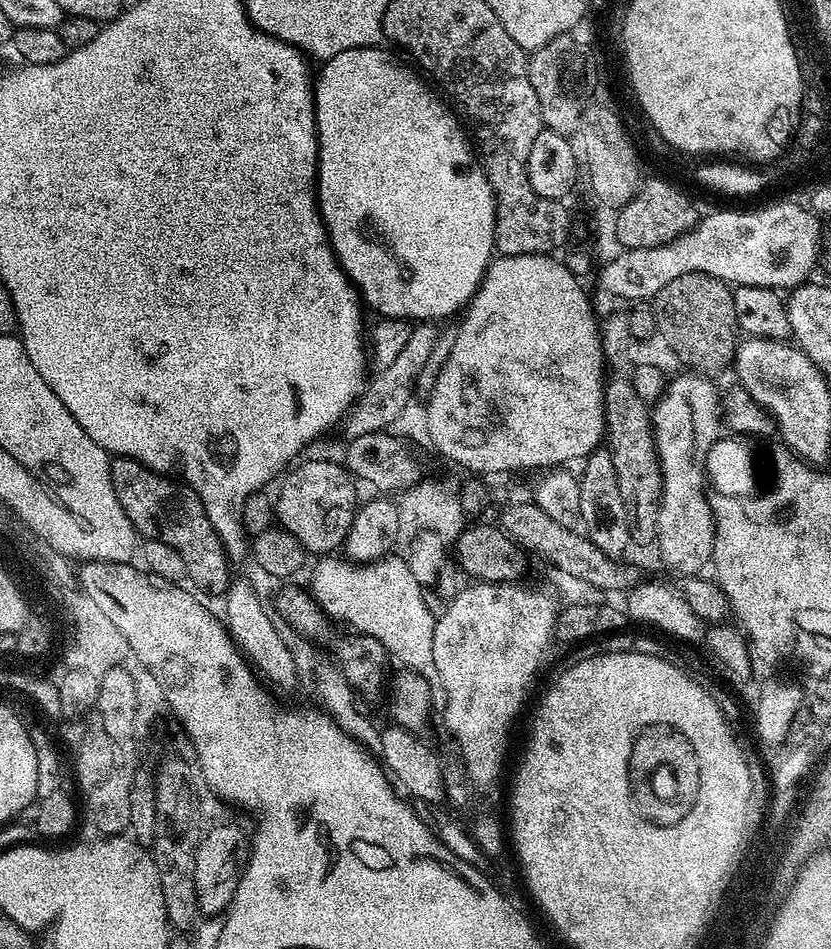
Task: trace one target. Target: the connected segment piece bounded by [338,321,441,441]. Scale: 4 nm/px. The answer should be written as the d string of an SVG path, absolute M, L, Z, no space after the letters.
M419 321L413 327L408 343L395 361L390 366L379 369L375 373L376 376L367 381L366 387L355 403L344 412L338 425L339 432L341 431L344 436L343 439L349 441L361 437L362 434L385 431L403 414L411 400L414 400L417 378L426 366L435 343L438 342L440 329L435 321Z

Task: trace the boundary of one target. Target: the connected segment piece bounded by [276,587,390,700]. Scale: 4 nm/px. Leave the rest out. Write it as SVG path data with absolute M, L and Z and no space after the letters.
M307 587L286 589L277 598L276 608L284 615L285 622L298 635L305 636L306 639L313 640L314 643L321 644L324 648L329 648L340 659L340 662L338 661L340 672L348 680L351 688L359 693L361 697L364 695L368 700L376 700L379 696L381 699L385 695L386 681L390 676L390 669L388 670L390 657L387 650L382 646L382 642L378 642L378 638L363 634L343 636L339 632L341 629L333 621L329 620L325 612L320 609L319 602L315 600Z

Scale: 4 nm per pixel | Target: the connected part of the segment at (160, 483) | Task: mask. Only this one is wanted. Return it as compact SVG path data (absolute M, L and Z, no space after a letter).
M112 456L111 461L110 478L114 494L118 494L118 502L122 510L126 510L126 518L130 518L137 533L144 540L157 540L166 542L166 546L174 546L174 550L182 554L182 562L186 562L187 579L193 580L202 591L227 593L228 585L234 579L234 573L228 569L230 558L222 538L218 538L214 526L210 526L210 518L198 494L194 494L187 484L150 470L140 460Z

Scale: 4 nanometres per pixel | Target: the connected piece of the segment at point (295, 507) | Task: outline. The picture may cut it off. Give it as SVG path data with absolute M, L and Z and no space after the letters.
M308 460L305 464L299 464L297 463L283 477L284 485L281 486L280 493L275 493L275 519L279 527L285 528L287 532L294 534L294 538L298 538L305 553L335 553L343 545L356 517L357 481L347 467L340 462L335 464L332 460Z

